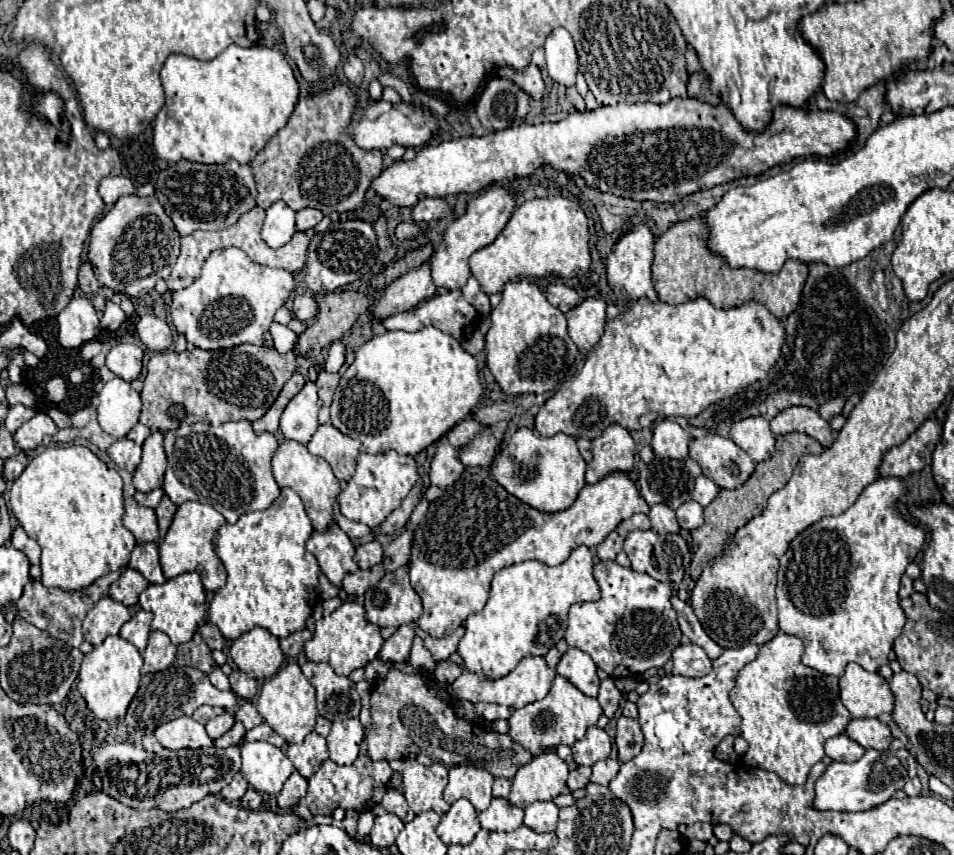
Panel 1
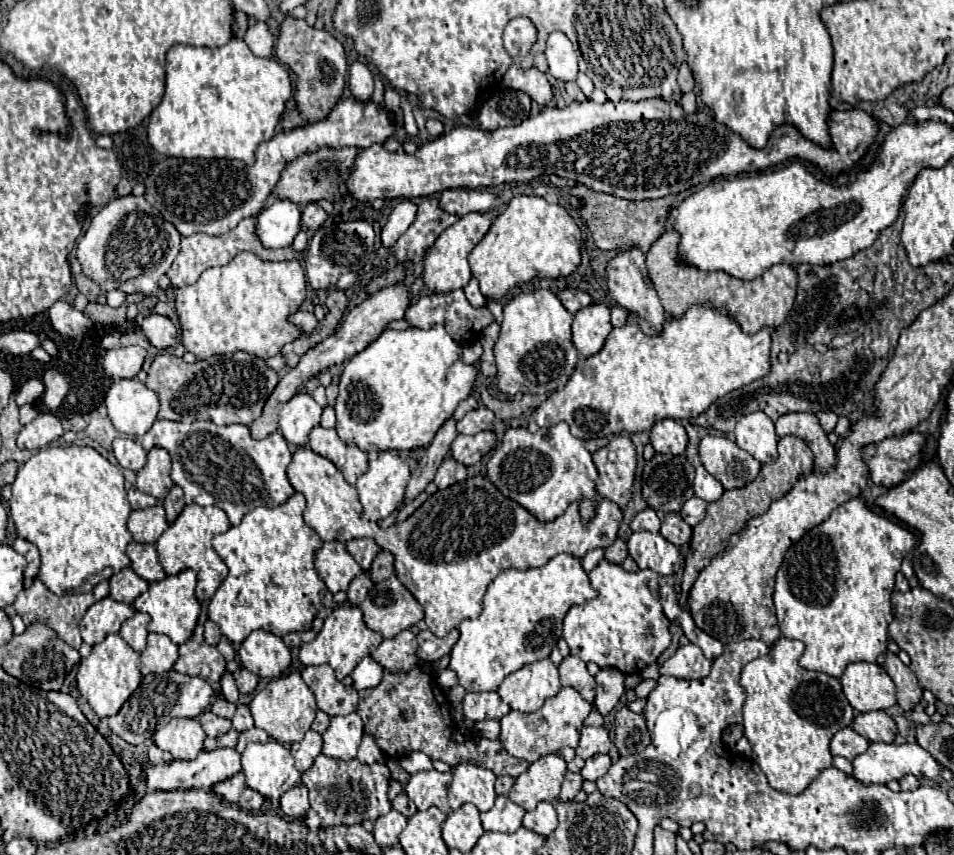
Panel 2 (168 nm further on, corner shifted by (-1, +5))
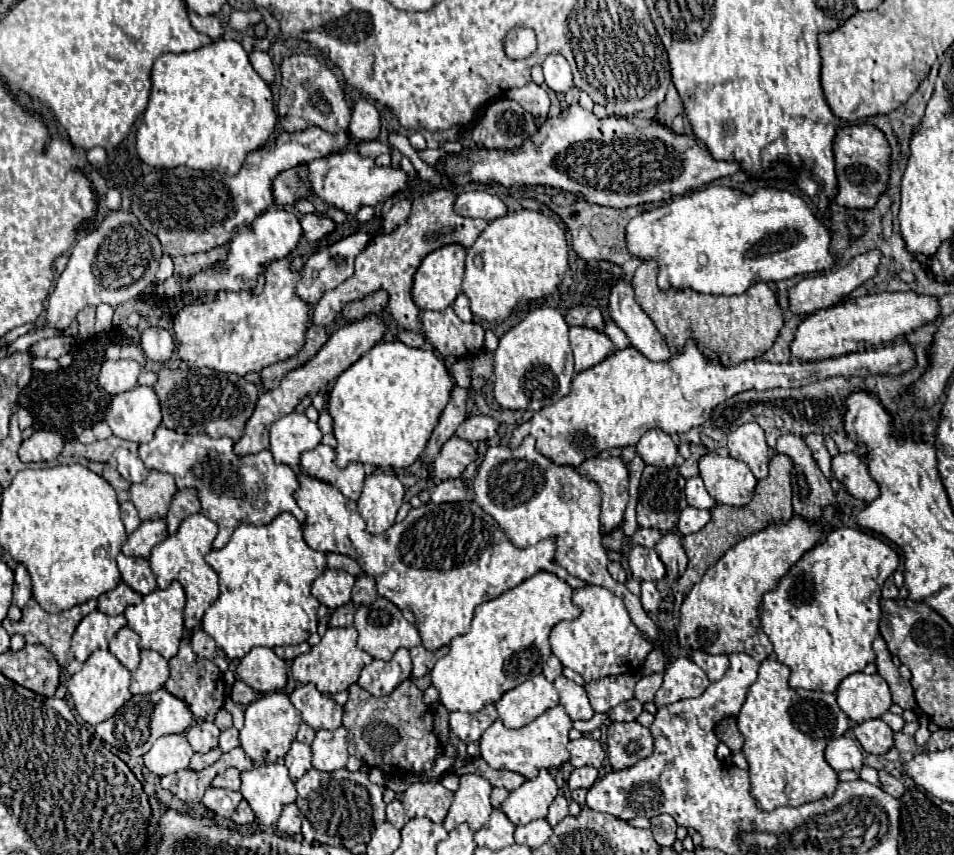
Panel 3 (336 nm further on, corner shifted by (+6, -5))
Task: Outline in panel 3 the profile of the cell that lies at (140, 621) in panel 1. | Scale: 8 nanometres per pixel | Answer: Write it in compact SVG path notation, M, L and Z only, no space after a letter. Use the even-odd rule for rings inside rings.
M129 626L121 628L109 642L109 650L119 658L119 662L131 672L139 666L139 634Z

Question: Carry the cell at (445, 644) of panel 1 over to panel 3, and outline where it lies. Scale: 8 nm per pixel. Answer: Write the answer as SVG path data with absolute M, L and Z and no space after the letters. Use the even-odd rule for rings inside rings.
M421 644L415 646L415 648L411 648L411 658L413 658L413 676L415 676L415 678L421 678L421 676L425 676L427 672L431 672L431 668L435 666L435 662L437 662L441 656L445 656L447 652L449 652L447 646L435 650L435 652L429 652L429 650L423 648Z

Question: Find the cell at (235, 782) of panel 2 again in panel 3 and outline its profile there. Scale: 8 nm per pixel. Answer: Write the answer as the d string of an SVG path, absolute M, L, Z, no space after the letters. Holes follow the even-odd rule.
M209 788L203 796L203 804L213 810L215 814L223 816L223 818L229 818L237 804L241 802L241 792L235 792L235 790L225 790L225 788Z

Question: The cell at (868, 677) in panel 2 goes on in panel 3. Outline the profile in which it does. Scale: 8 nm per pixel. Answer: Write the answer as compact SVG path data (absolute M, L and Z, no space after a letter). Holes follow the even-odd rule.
M855 672L839 684L835 696L839 708L853 722L879 718L891 706L889 686L879 674L869 676L863 672Z

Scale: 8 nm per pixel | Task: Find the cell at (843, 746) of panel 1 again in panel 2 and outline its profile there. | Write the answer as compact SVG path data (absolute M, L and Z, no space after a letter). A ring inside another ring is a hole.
M842 728L834 734L830 742L830 750L832 750L832 756L844 756L848 760L854 760L862 752L866 752L868 744L870 742L862 734L854 732L852 728Z

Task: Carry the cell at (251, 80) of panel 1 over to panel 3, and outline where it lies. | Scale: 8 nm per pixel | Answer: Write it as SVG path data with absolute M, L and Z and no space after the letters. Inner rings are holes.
M217 40L211 46L193 50L193 52L183 52L183 54L161 54L155 64L153 64L153 72L151 72L151 80L153 80L153 90L151 90L151 100L149 106L143 114L143 122L137 128L137 154L139 158L149 164L149 166L159 166L159 168L177 168L177 166L189 166L195 170L217 170L217 172L225 172L229 176L235 176L235 172L239 172L239 168L243 166L243 160L249 152L261 148L269 136L273 134L275 122L277 122L277 114L273 110L273 94L269 84L253 70L247 52L243 50L243 46L235 40Z

